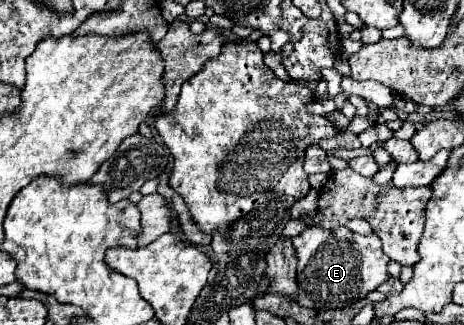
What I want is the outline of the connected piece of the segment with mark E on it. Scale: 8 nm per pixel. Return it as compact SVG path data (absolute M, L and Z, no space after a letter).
M312 226L302 230L300 236L292 238L292 246L298 256L298 304L304 308L344 308L356 300L362 300L368 292L376 290L388 278L388 262L390 258L382 252L382 242L376 234L360 236L350 232L346 226L336 230L326 230L320 226Z

